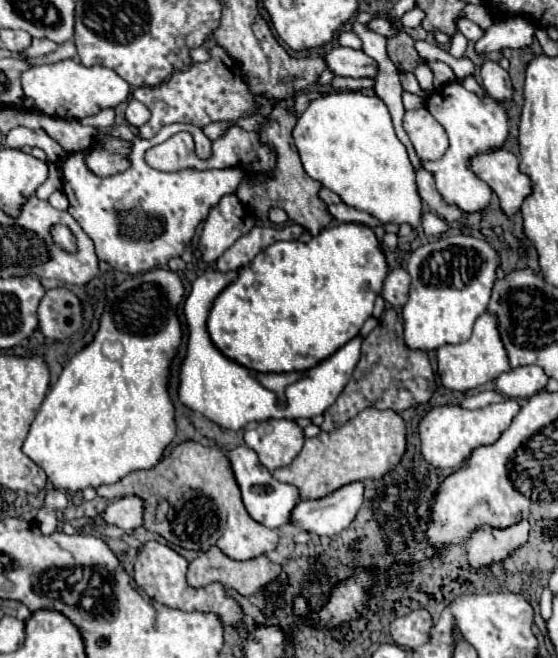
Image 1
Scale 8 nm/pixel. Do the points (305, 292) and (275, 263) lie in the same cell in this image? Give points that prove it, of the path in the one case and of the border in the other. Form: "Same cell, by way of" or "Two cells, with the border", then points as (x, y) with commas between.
Same cell, by way of (293, 282), (278, 276)

